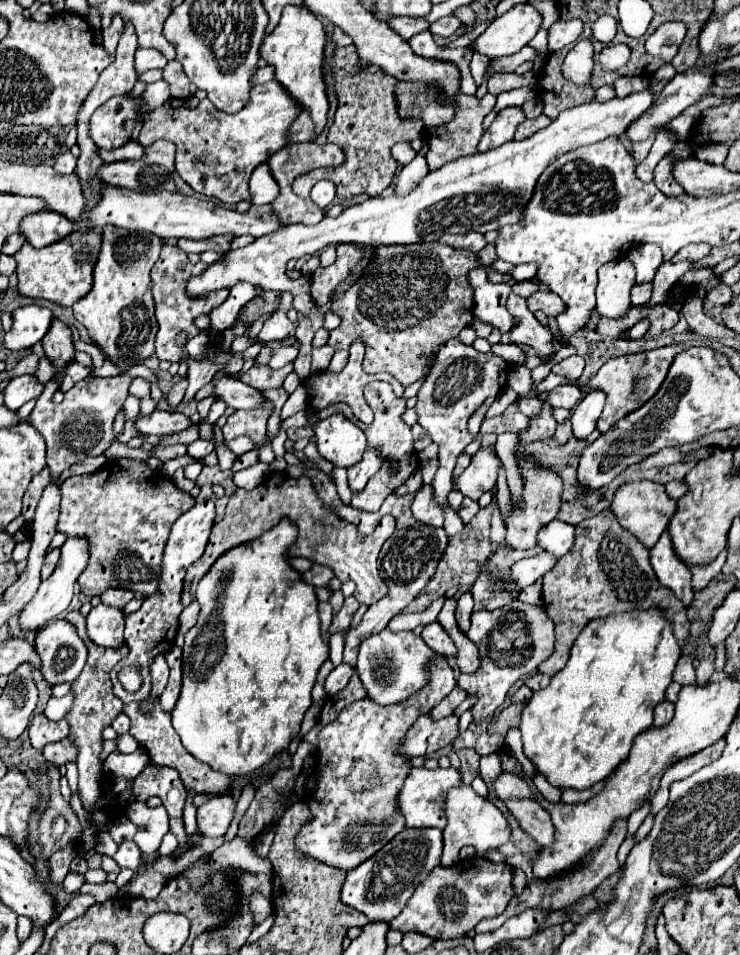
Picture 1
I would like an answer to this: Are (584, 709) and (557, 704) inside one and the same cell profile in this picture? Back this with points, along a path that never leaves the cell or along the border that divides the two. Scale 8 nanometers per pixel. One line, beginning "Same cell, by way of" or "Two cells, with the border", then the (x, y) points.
Same cell, by way of (570, 706)

